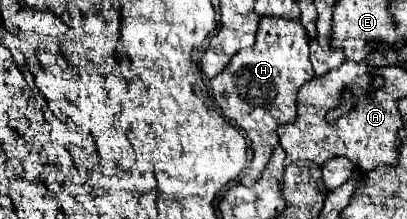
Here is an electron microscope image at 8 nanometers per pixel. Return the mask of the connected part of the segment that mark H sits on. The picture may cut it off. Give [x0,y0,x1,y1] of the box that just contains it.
[211,17,315,183]

